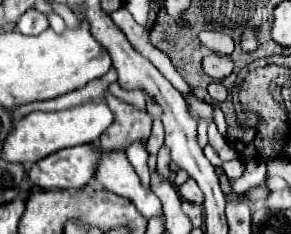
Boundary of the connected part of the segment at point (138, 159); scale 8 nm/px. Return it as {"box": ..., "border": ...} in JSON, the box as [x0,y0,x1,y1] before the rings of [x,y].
{"box":[125,144,149,188],"border":[[[131,144],[127,150],[125,150],[125,154],[127,154],[127,158],[129,158],[129,162],[133,164],[133,168],[135,168],[135,172],[139,174],[139,178],[141,178],[141,184],[145,186],[145,188],[149,188],[149,174],[147,174],[147,150],[143,148],[143,146],[139,146],[139,144]]]}

